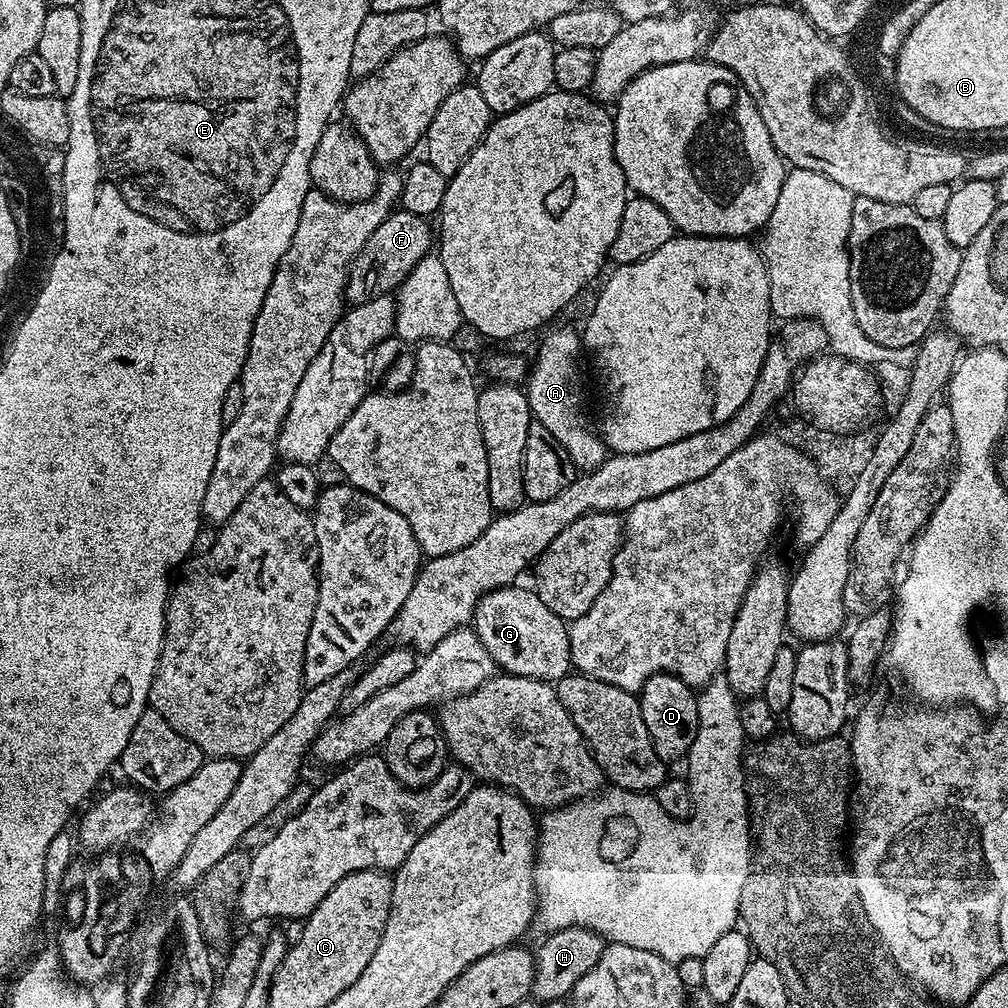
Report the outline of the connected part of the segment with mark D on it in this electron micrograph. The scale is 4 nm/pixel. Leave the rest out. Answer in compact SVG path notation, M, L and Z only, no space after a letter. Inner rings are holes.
M659 672L651 676L640 687L638 697L642 719L646 724L646 730L649 731L650 738L653 740L658 758L665 762L683 761L694 746L694 738L700 729L697 693L689 684L682 682L678 677L671 676L668 672Z

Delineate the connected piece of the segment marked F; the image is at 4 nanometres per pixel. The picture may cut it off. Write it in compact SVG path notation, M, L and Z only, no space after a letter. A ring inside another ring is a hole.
M393 210L384 221L382 226L378 226L378 230L374 230L374 234L370 234L370 238L366 238L366 246L362 246L362 250L354 258L352 268L348 271L348 281L344 287L344 294L349 305L365 304L374 296L382 296L393 293L399 289L401 282L410 274L410 270L414 270L414 266L418 266L418 262L422 262L424 256L429 255L434 248L434 228L432 228L427 219L418 214L410 214L403 210Z

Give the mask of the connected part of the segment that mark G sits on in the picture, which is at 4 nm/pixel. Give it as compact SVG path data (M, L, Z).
M509 586L478 602L474 631L501 673L557 682L573 671L568 624L538 598L531 587Z

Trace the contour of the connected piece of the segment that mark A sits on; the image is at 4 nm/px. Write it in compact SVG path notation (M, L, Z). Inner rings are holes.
M556 328L553 332L545 331L540 340L540 349L536 352L536 364L531 365L530 375L526 380L528 405L535 423L546 426L554 438L562 445L562 450L570 454L570 462L581 473L593 472L610 453L604 444L604 438L588 421L588 412L584 409L584 388L580 385L580 352L582 336L572 328Z

